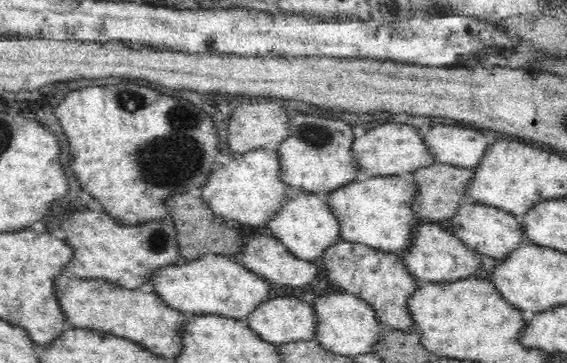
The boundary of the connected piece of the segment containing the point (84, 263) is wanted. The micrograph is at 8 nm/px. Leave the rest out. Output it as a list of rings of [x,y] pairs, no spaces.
[[[84,209],[67,217],[59,228],[67,237],[67,245],[71,245],[75,251],[63,272],[82,280],[104,279],[130,290],[146,288],[151,271],[176,264],[180,257],[175,241],[175,226],[168,219],[149,220],[135,226],[119,225],[103,211],[99,213]]]

